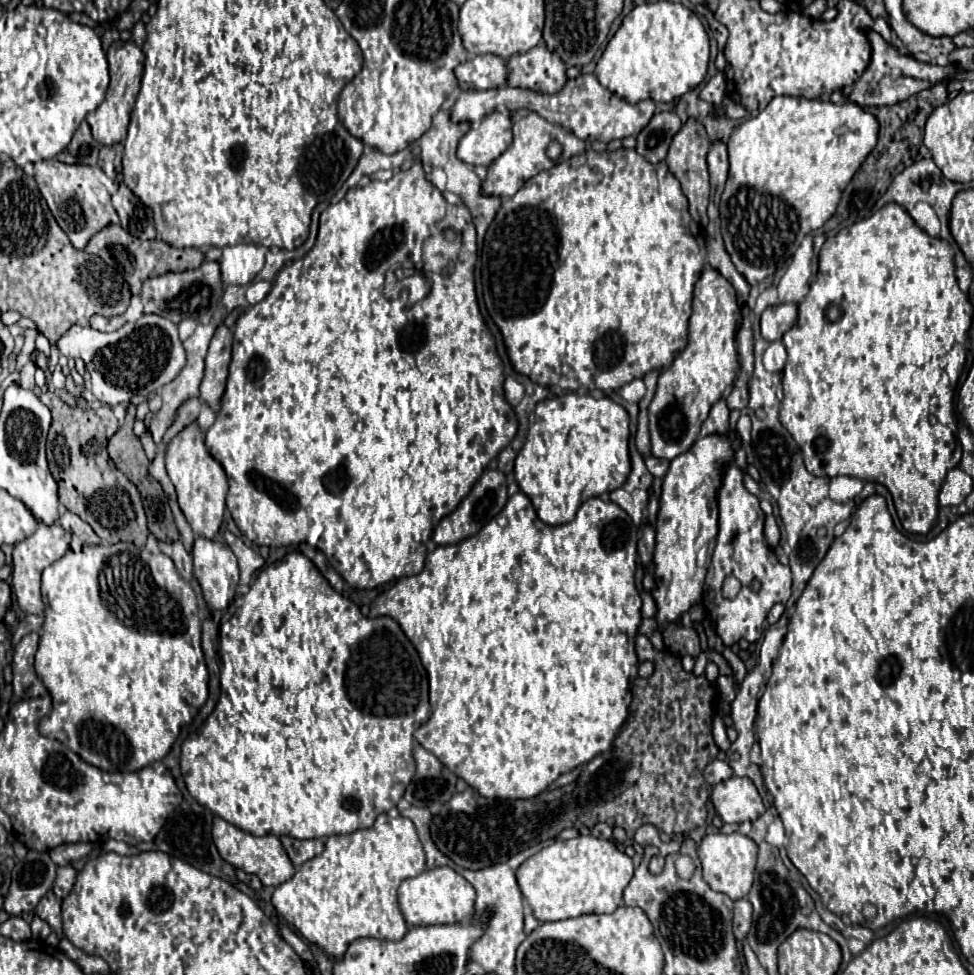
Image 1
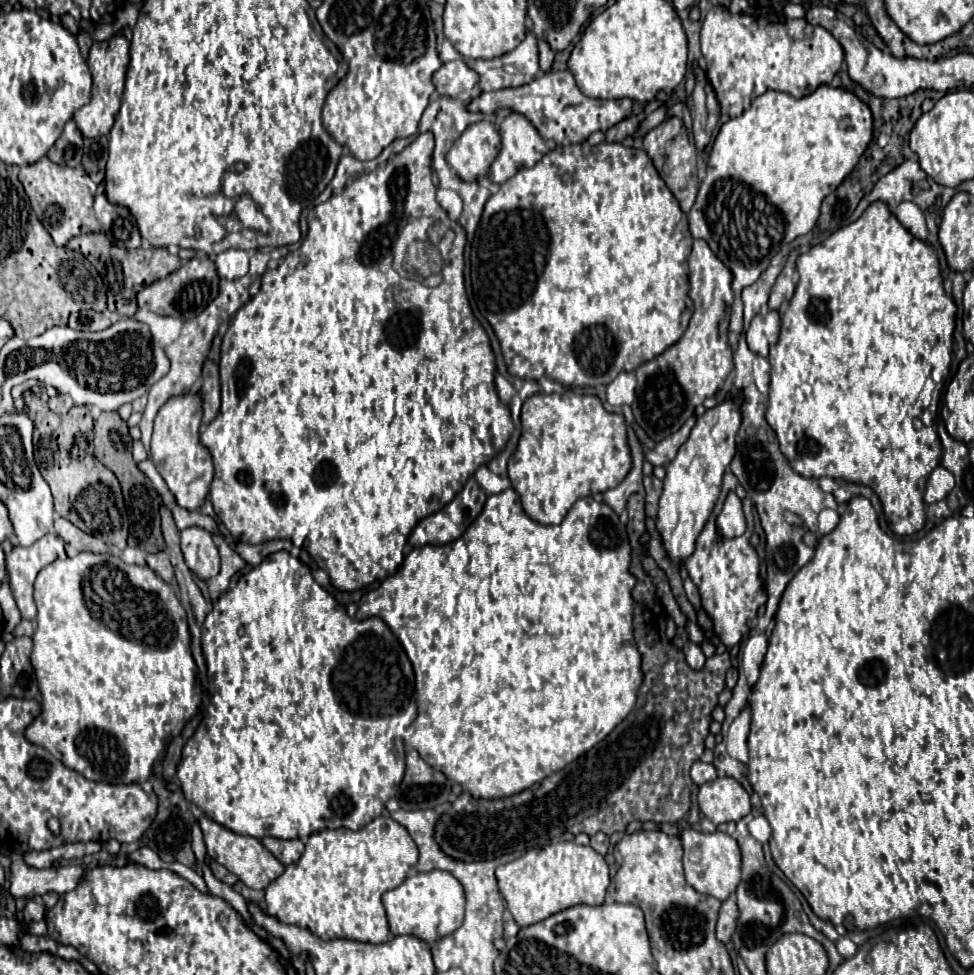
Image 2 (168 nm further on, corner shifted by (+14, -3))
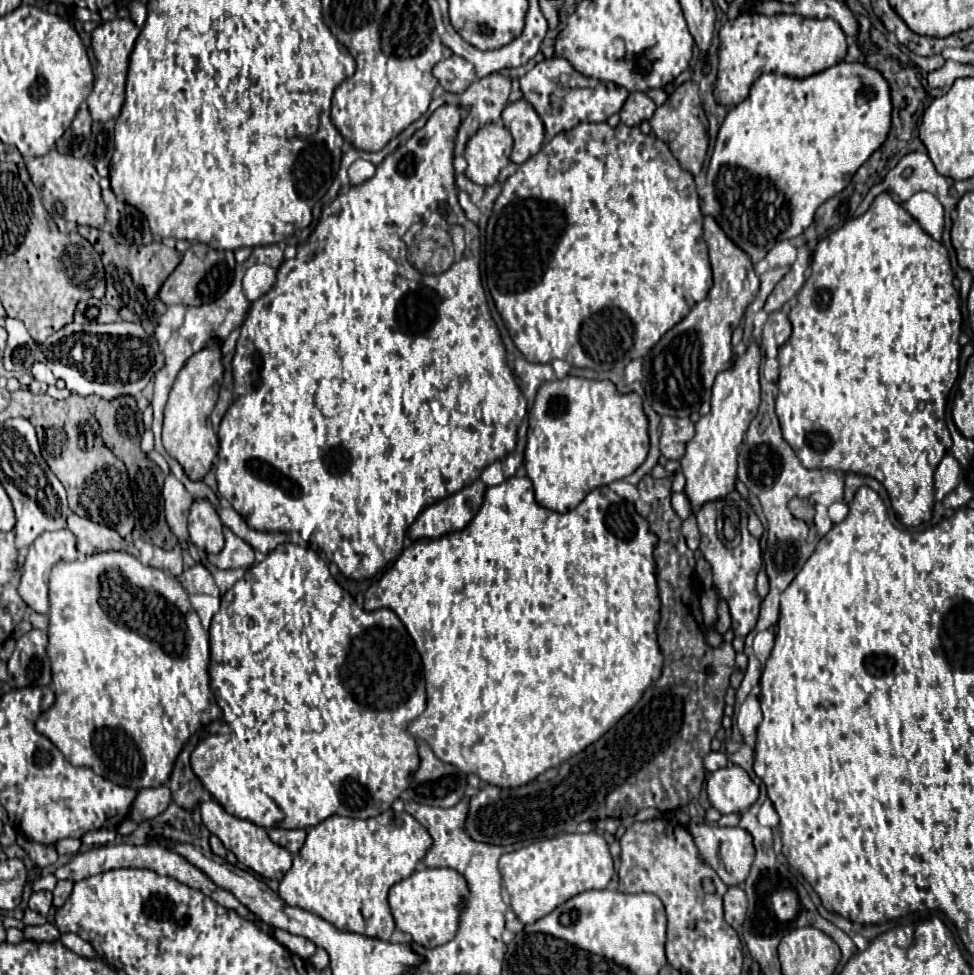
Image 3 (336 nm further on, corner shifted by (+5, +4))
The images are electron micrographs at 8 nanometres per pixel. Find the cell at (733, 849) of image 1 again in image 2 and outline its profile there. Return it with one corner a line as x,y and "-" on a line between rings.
686,828
680,832
680,842
684,846
684,874
686,882
702,892
710,894
718,900
726,900
740,882
740,848
732,836
726,832
698,832
694,828

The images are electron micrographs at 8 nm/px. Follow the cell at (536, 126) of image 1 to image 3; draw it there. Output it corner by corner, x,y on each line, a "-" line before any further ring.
519,99
507,105
501,119
503,119
503,125
511,131
515,141
509,157
513,163
521,165
543,149
543,143
545,143
543,121
525,99

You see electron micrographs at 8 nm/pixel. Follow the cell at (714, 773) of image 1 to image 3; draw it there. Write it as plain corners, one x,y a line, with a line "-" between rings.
709,753
705,759
703,759
703,763
705,763
705,769
709,771
709,773
713,773
713,771
717,771
717,769
723,769
725,765
727,765
727,757
723,755
723,753

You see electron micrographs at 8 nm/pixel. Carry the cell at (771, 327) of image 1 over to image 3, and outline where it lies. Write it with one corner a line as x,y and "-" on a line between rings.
773,311
763,325
761,347
767,357
777,357
777,349
789,339
791,323
783,311

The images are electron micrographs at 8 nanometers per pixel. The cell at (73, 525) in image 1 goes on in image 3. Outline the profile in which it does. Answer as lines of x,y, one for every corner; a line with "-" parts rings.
75,513
67,517
67,527
77,537
77,551
83,555
93,555
101,551
131,551
131,545
115,531
105,525
93,523
89,519
83,519

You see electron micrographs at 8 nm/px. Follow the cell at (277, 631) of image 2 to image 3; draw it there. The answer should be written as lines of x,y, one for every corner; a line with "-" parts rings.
283,543
277,545
261,563
247,569
243,579
239,579
233,585
233,589
229,589
221,598
219,613
213,615
211,621
209,644
211,689
221,709
221,717
205,727
203,739
191,753
191,767
193,773
199,777
201,785
215,797
219,805
223,805
223,809
229,815
251,821
265,829
271,827
307,829
307,827
315,827
317,823
321,823
331,815
345,815
357,819
377,817
389,811
391,803
409,787
411,777
419,767
419,755
417,755
417,743
413,735
407,731
407,725
409,719
413,721
425,711
425,679
423,679
421,657
399,617
391,609
377,609
377,611
361,609
355,603
355,599
337,585
337,581
329,573
327,563
319,559
319,555
313,549
305,549
295,543

